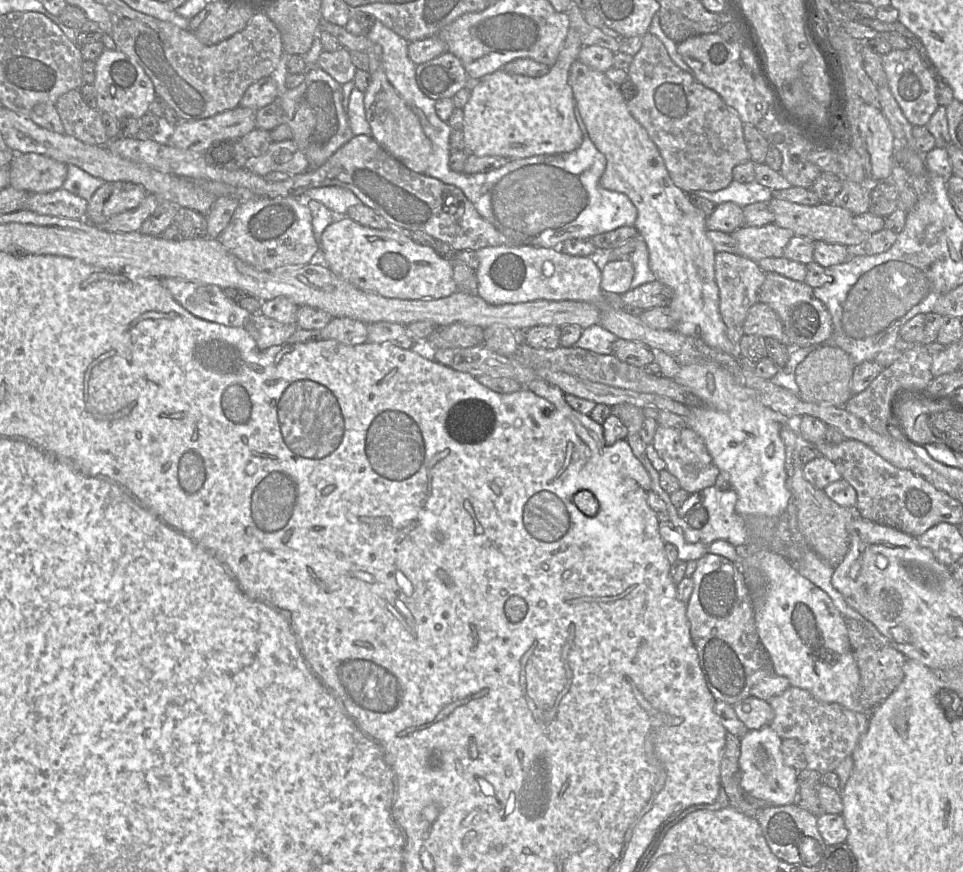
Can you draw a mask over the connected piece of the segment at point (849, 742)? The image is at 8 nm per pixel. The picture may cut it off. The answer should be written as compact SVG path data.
M790 686L769 701L774 711L771 728L782 739L796 739L803 747L807 768L821 774L835 771L848 756L851 757L868 728L869 714L849 710L837 703L818 700L810 692Z

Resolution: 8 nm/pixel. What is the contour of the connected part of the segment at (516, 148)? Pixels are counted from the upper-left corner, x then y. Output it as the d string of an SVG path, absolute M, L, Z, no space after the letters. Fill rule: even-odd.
M569 27L567 36L562 44L557 60L546 75L539 78L532 78L518 74L510 74L504 71L503 69L499 69L491 74L485 75L479 81L471 81L470 98L467 104L462 109L464 114L463 133L466 144L466 150L469 152L469 154L474 154L476 156L501 156L509 160L513 160L513 159L528 158L537 155L551 155L557 153L571 152L578 149L583 142L583 134L574 114L574 96L572 87L569 84L570 68L573 62L578 59L584 65L605 73L608 69L613 67L613 58L614 58L614 53L607 48L597 45L582 47L582 42L578 32L575 31L573 28Z

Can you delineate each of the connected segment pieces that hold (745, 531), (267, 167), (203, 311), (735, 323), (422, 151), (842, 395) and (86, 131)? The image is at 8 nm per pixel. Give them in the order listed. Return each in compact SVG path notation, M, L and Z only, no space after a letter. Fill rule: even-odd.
M628 431L626 441L630 445L633 454L641 461L649 473L651 479L651 490L656 493L666 504L669 521L682 529L685 540L688 543L702 543L708 546L709 553L724 556L730 561L738 563L738 548L743 547L750 541L751 531L747 520L736 512L735 506L738 499L736 491L733 489L722 491L716 486L703 489L701 491L702 506L707 510L709 518L707 523L702 528L694 529L684 518L679 515L678 509L675 508L671 502L670 495L661 487L659 472L653 467L646 455L646 444L643 442L640 433L631 433Z
M292 139L272 142L263 155L250 158L245 168L262 177L270 172L284 172L292 176L310 170L306 156Z
M159 278L174 300L192 315L230 327L242 327L251 313L229 299L223 289L177 278Z
M717 252L715 255L715 281L719 289L719 310L726 325L729 339L738 346L743 333L743 324L751 306L758 301L758 295L765 281L766 273L757 262L739 254Z
M382 66L371 74L369 86L364 94L364 109L373 139L408 169L424 174L432 151L431 142L425 135L418 117L388 81Z
M827 343L815 346L796 367L795 380L799 397L805 402L844 407L852 397L851 379L855 366L850 356L841 348Z
M70 90L61 95L54 105L64 126L65 134L89 145L108 144L109 138L102 123L102 113L87 105L80 90Z

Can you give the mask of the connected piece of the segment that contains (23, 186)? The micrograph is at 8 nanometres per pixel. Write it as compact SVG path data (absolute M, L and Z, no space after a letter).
M41 154L15 155L10 162L9 186L30 194L52 192L63 186L67 167Z

